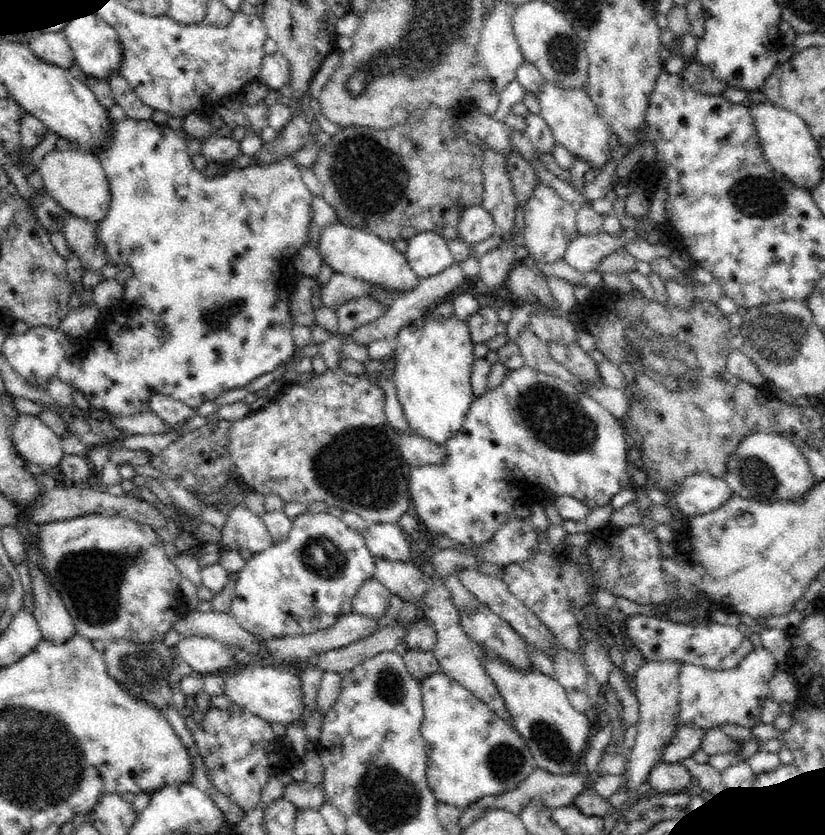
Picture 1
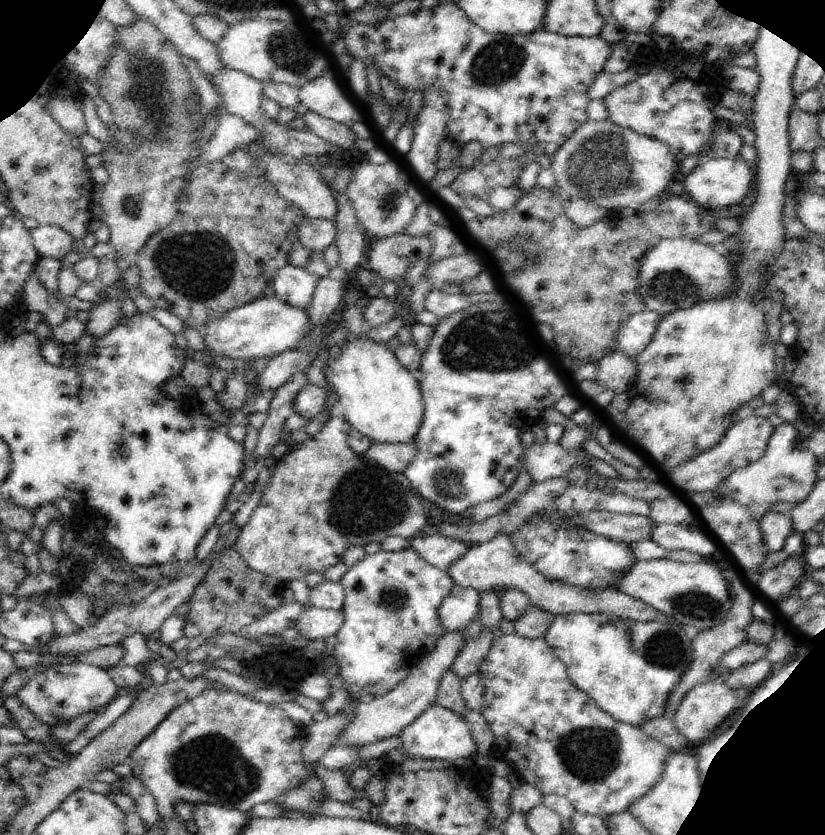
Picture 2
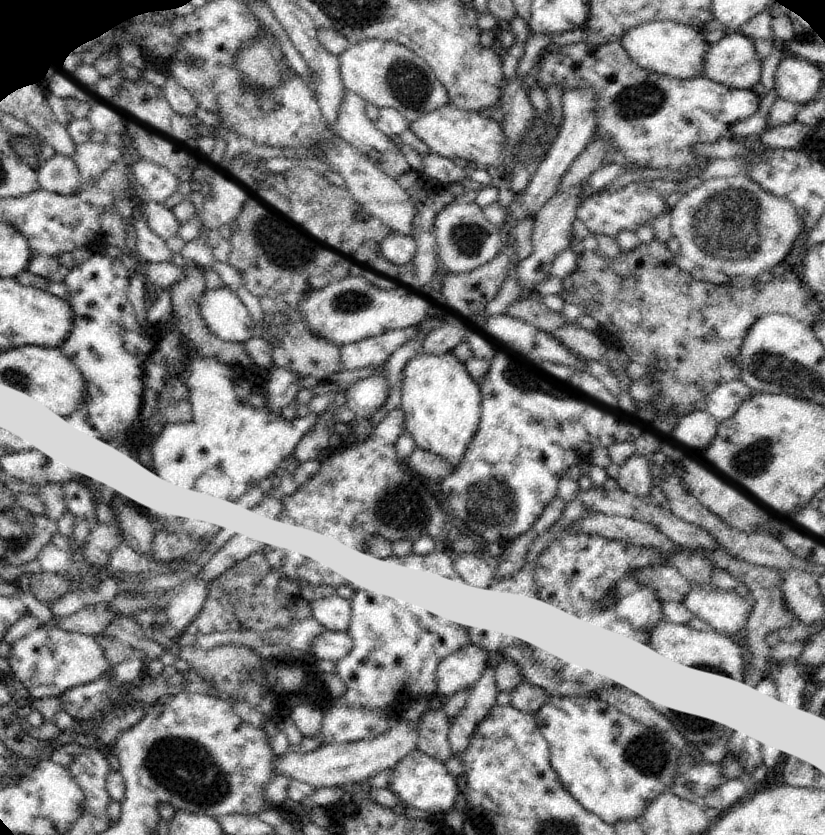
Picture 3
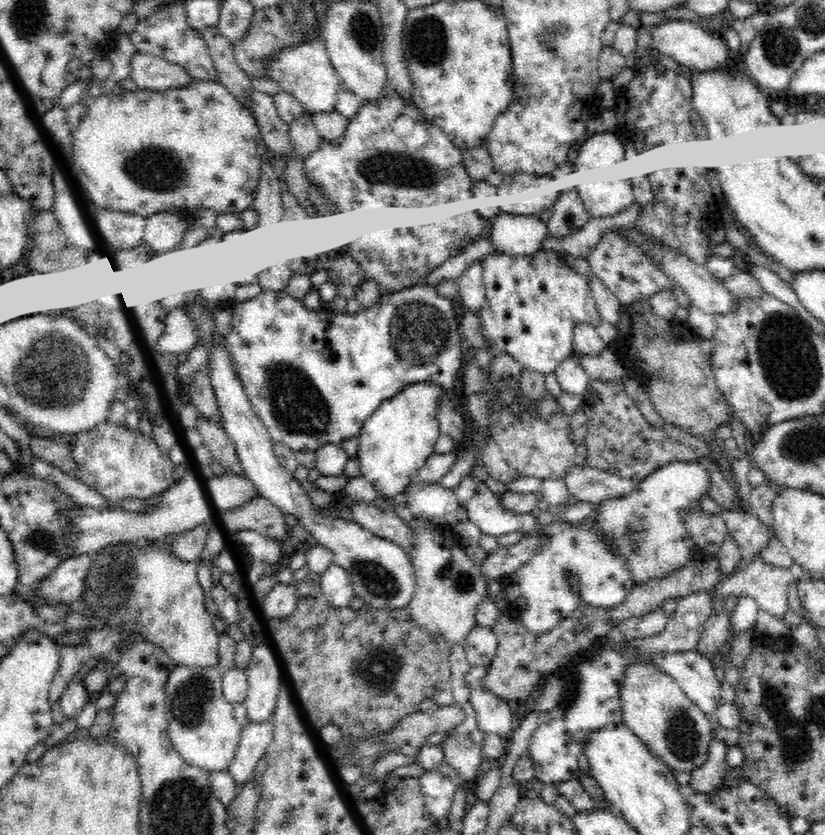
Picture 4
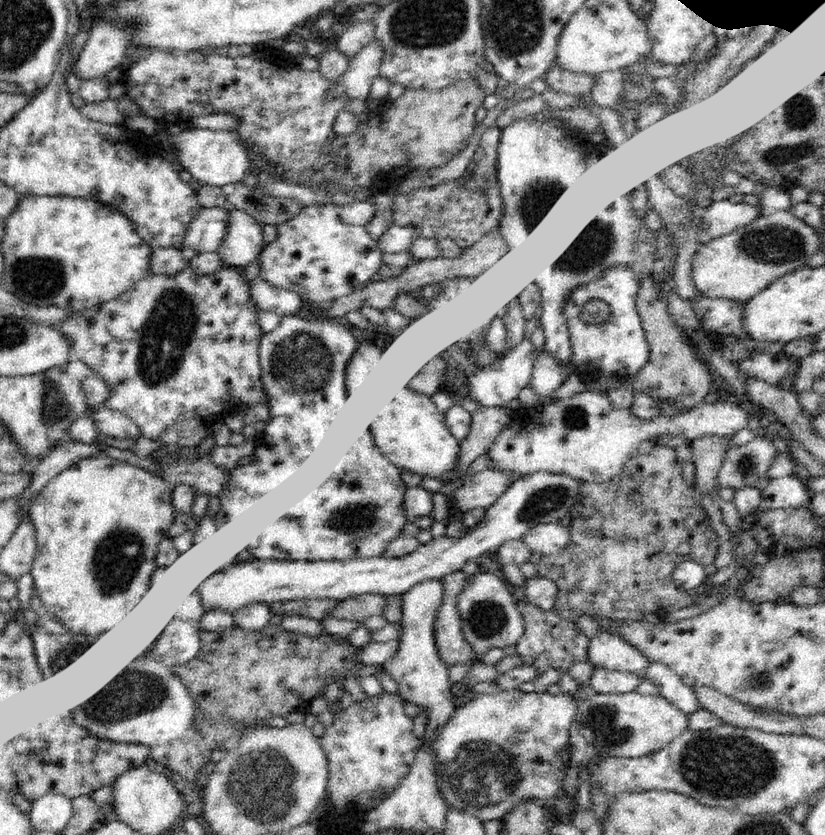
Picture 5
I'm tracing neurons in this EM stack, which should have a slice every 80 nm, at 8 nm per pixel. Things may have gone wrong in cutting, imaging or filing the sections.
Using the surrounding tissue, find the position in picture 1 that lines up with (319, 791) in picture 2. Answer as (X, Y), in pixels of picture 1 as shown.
(157, 669)

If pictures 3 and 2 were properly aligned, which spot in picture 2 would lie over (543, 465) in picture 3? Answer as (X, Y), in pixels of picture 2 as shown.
(497, 440)

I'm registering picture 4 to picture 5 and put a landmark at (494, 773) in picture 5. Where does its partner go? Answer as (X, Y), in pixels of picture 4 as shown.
(118, 598)

